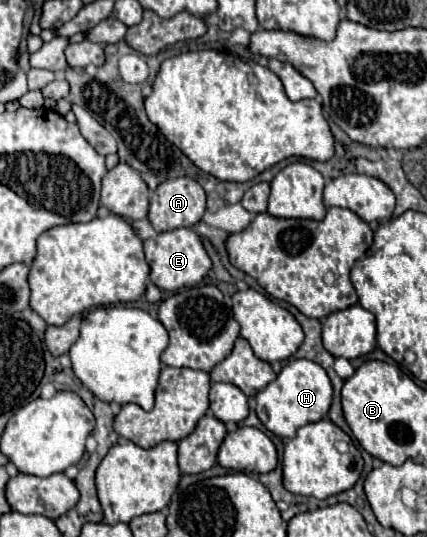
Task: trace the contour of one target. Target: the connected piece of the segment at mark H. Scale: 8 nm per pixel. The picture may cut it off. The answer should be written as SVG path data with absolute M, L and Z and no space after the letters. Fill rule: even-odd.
M305 358L291 360L287 366L283 366L283 370L271 384L267 384L263 390L257 392L255 412L269 432L273 432L279 438L293 438L303 424L317 422L327 416L331 406L331 396L333 388L329 376L319 364Z

